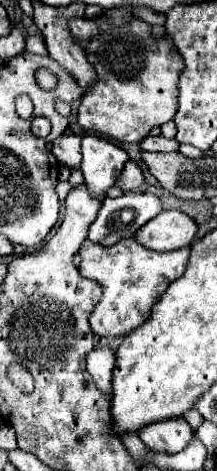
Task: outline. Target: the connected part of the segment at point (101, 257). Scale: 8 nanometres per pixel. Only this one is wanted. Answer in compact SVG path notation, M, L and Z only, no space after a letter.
M123 238L111 248L85 240L79 254L81 276L99 282L103 290L101 300L89 318L89 324L93 334L105 338L127 336L143 326L143 322L147 322L147 316L151 316L153 304L163 296L167 286L185 274L191 256L189 248L179 248L175 252L157 252L141 246L137 238Z

